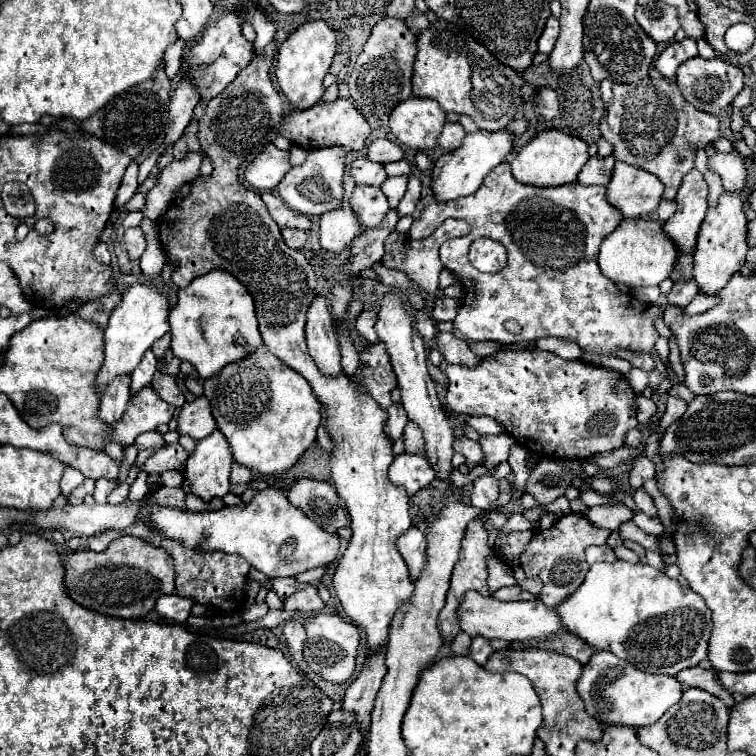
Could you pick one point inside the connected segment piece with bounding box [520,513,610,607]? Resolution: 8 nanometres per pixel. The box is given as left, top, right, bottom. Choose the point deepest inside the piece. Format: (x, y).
(556, 555)

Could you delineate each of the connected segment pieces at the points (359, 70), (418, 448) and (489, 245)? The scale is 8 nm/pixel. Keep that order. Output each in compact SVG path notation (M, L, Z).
M384 17L376 23L370 39L364 43L364 51L358 55L356 69L352 69L350 63L346 63L348 67L340 75L336 75L336 81L340 83L340 95L352 101L352 105L370 123L372 127L370 139L380 139L380 137L394 139L388 129L388 115L398 103L402 103L412 95L410 75L412 75L414 57L416 57L416 37L408 31L406 23L402 19Z
M408 421L406 429L404 429L404 443L406 443L406 453L408 455L426 455L422 431L412 421Z
M476 239L470 245L468 257L470 257L472 267L476 267L478 271L484 271L484 273L498 273L500 269L504 269L504 265L508 261L504 245L500 245L494 239Z

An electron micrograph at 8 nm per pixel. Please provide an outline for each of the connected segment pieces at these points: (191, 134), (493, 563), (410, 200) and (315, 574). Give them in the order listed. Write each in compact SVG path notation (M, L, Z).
M198 119L190 121L190 125L186 127L184 135L186 135L186 147L188 147L188 151L200 153L202 149L200 149L200 143L198 143Z
M492 555L488 559L488 587L490 587L490 593L494 593L494 591L498 591L500 587L506 587L506 585L516 585L514 573L502 557Z
M412 175L410 183L408 183L408 191L398 205L398 213L400 215L412 215L414 209L416 209L418 199L420 199L420 179L418 179L418 175Z
M312 569L312 571L304 571L304 573L296 575L296 579L298 579L298 583L318 583L324 573L326 573L326 569Z

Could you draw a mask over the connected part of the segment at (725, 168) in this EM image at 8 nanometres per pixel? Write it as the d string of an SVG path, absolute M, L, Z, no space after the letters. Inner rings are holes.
M738 151L714 153L708 157L708 167L722 177L726 191L738 191L744 187L744 157Z

